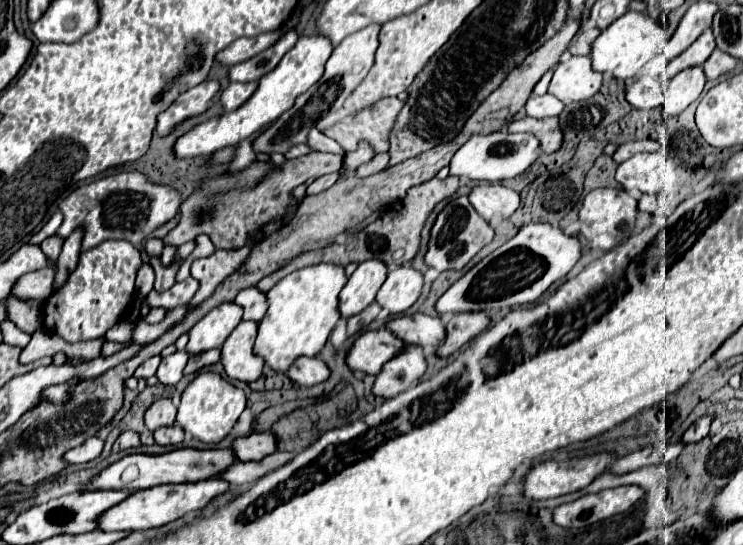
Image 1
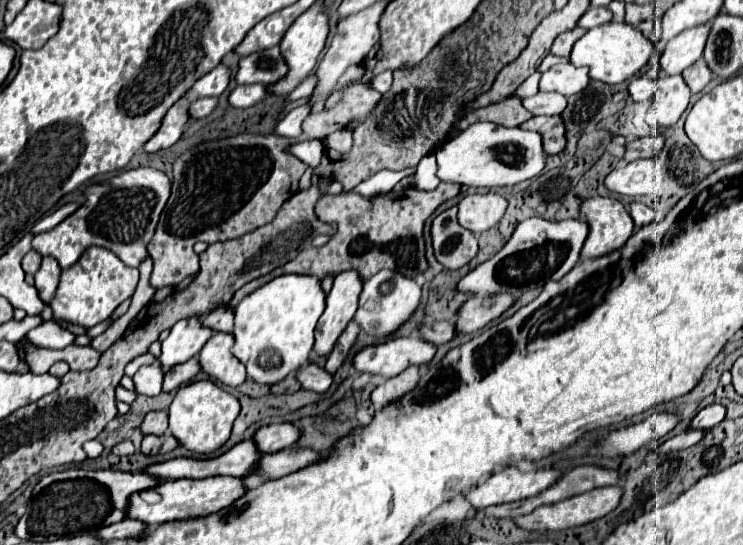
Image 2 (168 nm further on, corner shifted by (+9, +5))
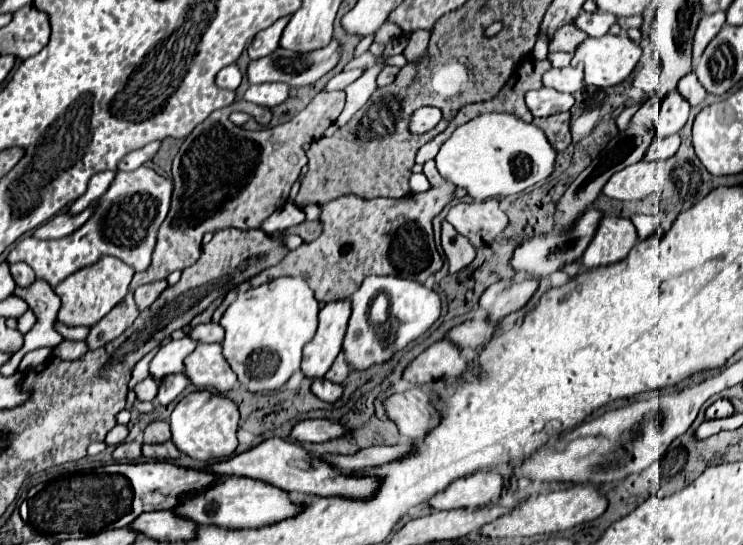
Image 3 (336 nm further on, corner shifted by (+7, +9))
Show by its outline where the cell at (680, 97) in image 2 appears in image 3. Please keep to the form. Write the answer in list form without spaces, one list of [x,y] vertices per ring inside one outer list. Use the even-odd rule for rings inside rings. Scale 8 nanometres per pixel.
[[[678,89],[670,91],[662,103],[660,103],[660,119],[656,123],[656,135],[664,137],[664,135],[674,135],[678,133],[690,113],[690,103],[680,95]],[[682,115],[684,115],[684,123],[682,123]]]

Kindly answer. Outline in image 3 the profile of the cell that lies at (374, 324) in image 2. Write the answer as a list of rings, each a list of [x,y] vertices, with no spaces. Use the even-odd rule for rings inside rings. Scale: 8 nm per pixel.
[[[370,275],[352,295],[352,317],[348,321],[348,329],[346,329],[346,337],[342,345],[342,349],[346,351],[346,361],[354,369],[366,369],[374,363],[386,361],[394,353],[402,351],[412,339],[420,337],[438,317],[440,317],[440,297],[432,289],[426,289],[422,283],[414,279],[402,279],[394,275],[388,275],[388,277]],[[380,291],[388,293],[388,303],[390,303],[388,305],[388,331],[382,335],[378,335],[378,329],[370,325],[370,319],[368,319],[370,303]]]

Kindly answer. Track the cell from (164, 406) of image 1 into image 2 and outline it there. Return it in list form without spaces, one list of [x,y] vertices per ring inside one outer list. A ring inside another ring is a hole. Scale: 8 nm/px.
[[[166,411],[148,413],[140,429],[144,435],[164,435],[168,431],[168,413]]]

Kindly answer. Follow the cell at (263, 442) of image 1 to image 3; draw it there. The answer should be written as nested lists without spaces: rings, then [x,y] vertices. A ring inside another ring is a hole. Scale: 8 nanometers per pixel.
[[[308,419],[308,421],[296,423],[290,431],[290,437],[296,443],[322,443],[322,441],[340,437],[340,433],[346,433],[342,425],[334,425],[326,419]]]

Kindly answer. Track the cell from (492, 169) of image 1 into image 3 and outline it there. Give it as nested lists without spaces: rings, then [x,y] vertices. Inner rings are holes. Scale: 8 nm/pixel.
[[[486,113],[458,127],[440,147],[436,167],[442,177],[464,187],[476,201],[514,195],[546,179],[554,169],[556,151],[546,135],[532,123],[524,123],[508,113]]]

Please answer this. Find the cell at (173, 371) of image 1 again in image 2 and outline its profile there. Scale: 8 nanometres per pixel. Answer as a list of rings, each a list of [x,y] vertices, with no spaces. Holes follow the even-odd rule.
[[[154,363],[150,367],[140,367],[140,371],[132,377],[136,393],[146,397],[156,397],[162,393],[162,379],[164,379],[164,371],[160,363]]]

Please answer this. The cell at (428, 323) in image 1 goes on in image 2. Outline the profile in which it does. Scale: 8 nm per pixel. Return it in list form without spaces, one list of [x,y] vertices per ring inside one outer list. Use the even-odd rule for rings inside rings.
[[[440,321],[434,325],[422,325],[420,333],[422,333],[422,339],[426,339],[428,343],[444,345],[454,339],[454,325],[446,323],[446,321]]]

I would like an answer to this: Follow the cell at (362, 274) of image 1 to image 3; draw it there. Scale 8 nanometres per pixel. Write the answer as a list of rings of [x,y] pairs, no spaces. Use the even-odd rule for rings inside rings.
[[[350,299],[328,301],[320,309],[320,325],[314,339],[304,347],[302,371],[306,377],[324,377],[342,349],[342,337],[352,313]]]

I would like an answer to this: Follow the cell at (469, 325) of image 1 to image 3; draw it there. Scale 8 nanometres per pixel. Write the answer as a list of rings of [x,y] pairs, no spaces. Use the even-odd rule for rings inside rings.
[[[522,277],[522,281],[520,279],[498,281],[490,285],[480,297],[480,309],[486,311],[490,323],[498,323],[502,317],[524,307],[532,297],[532,293],[536,291],[536,287],[538,281],[530,277]]]

